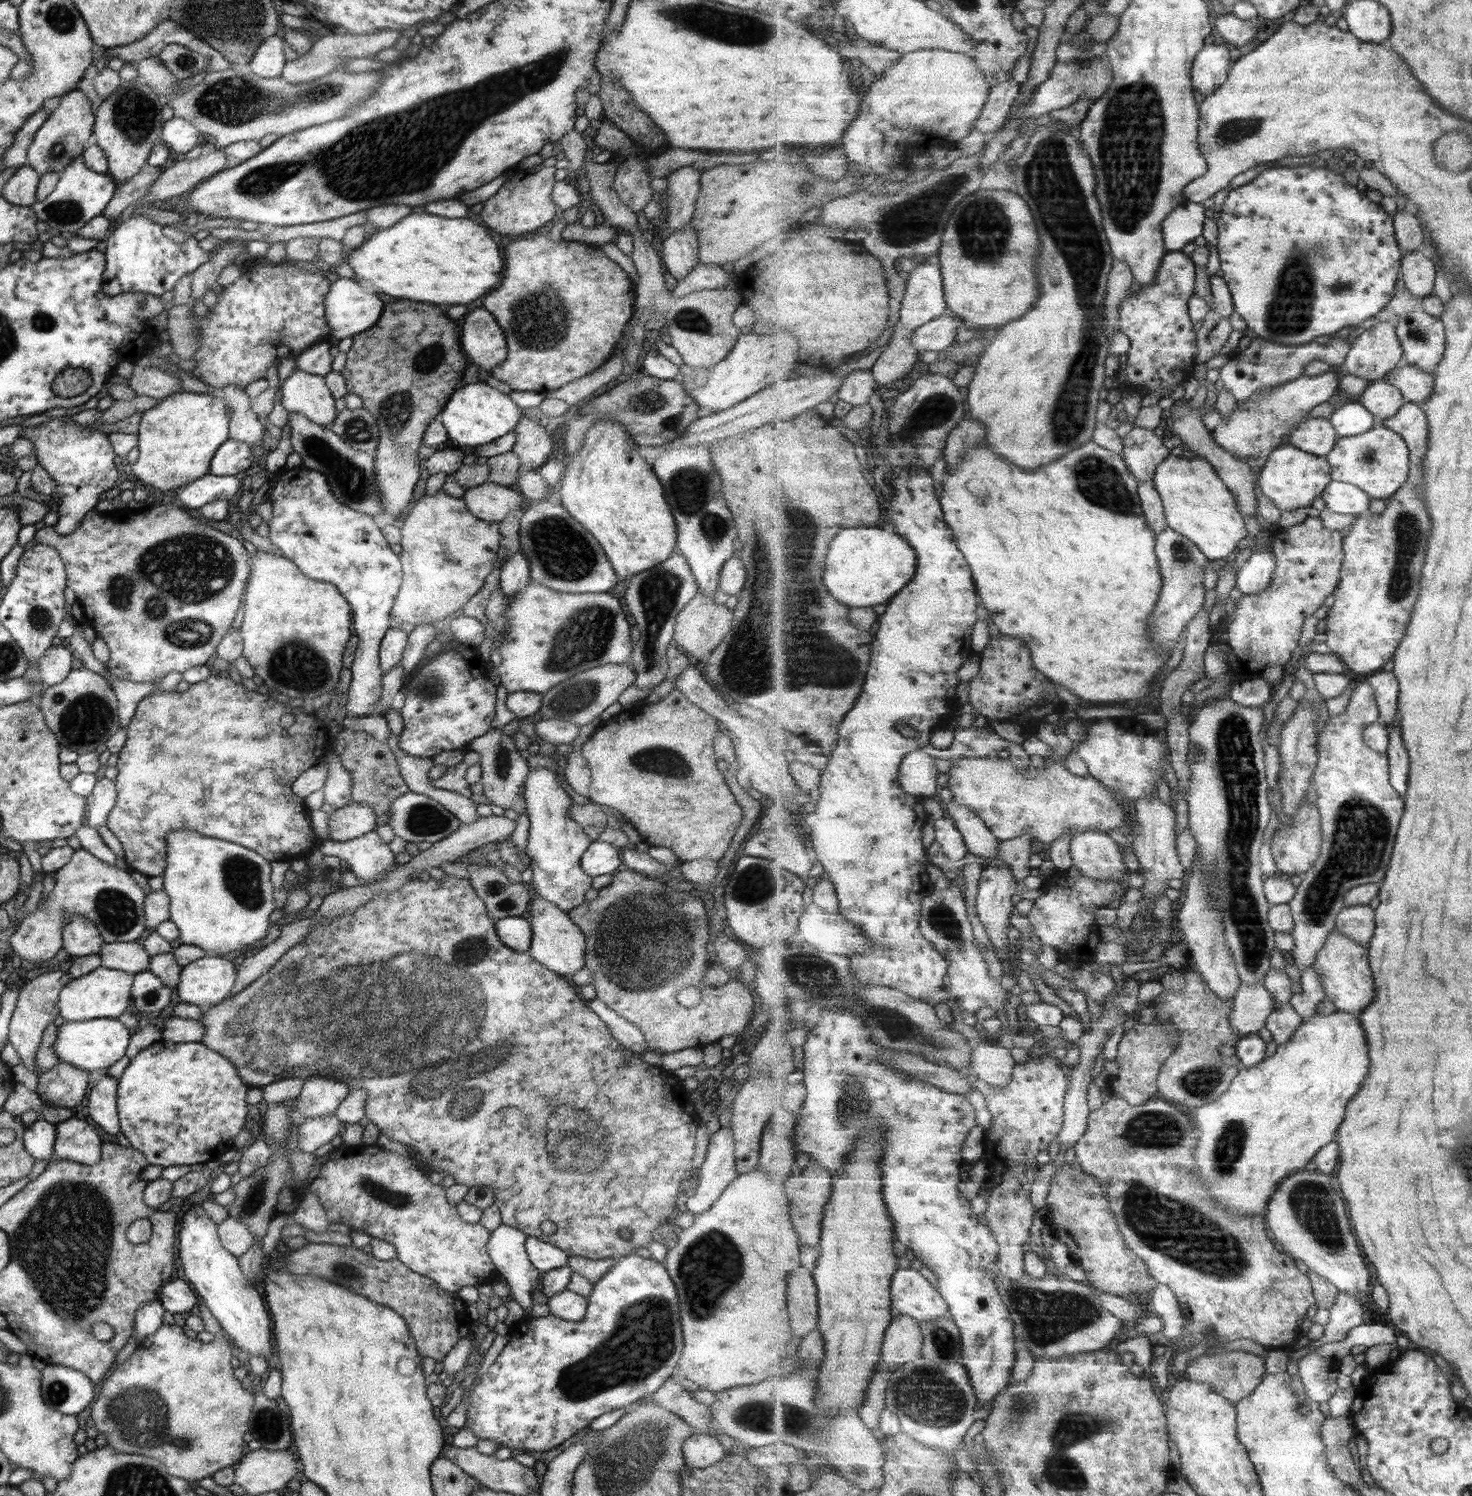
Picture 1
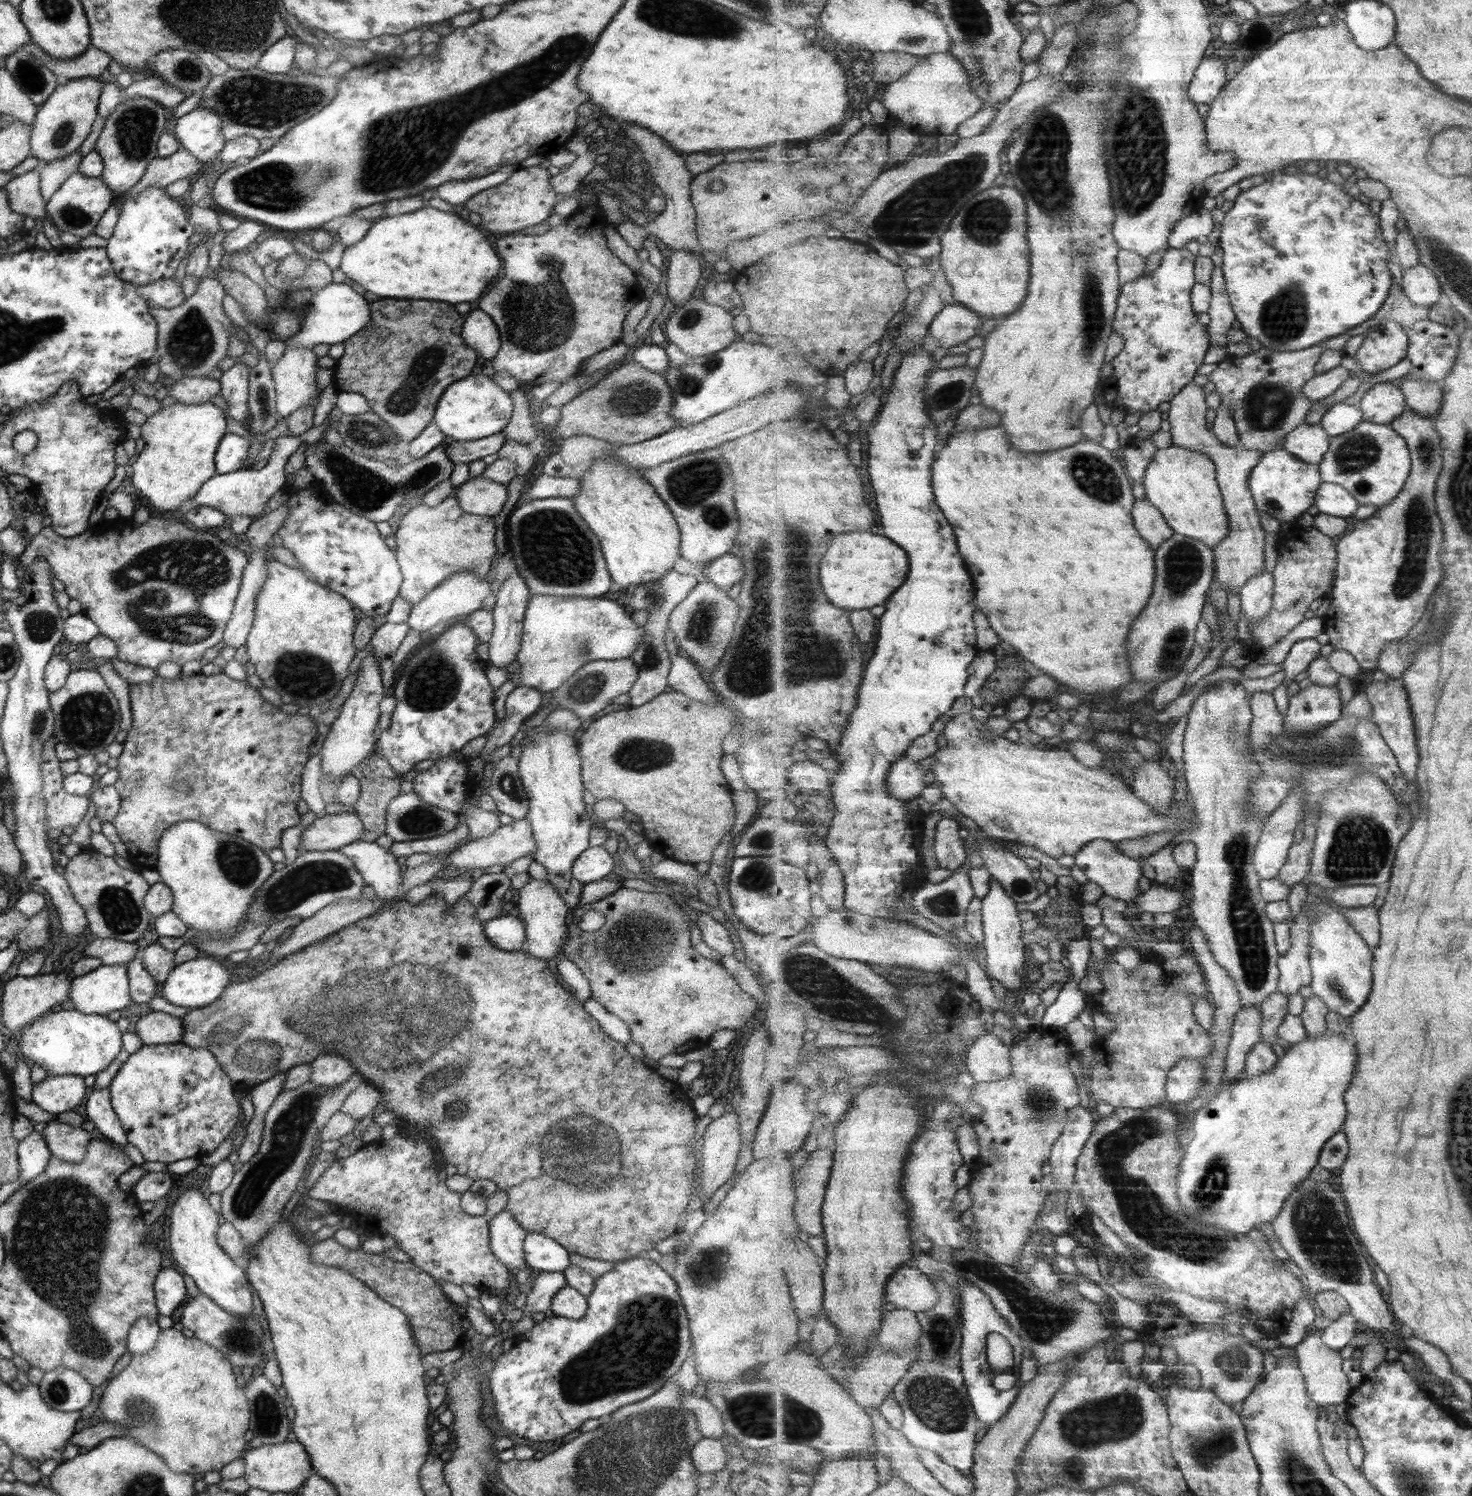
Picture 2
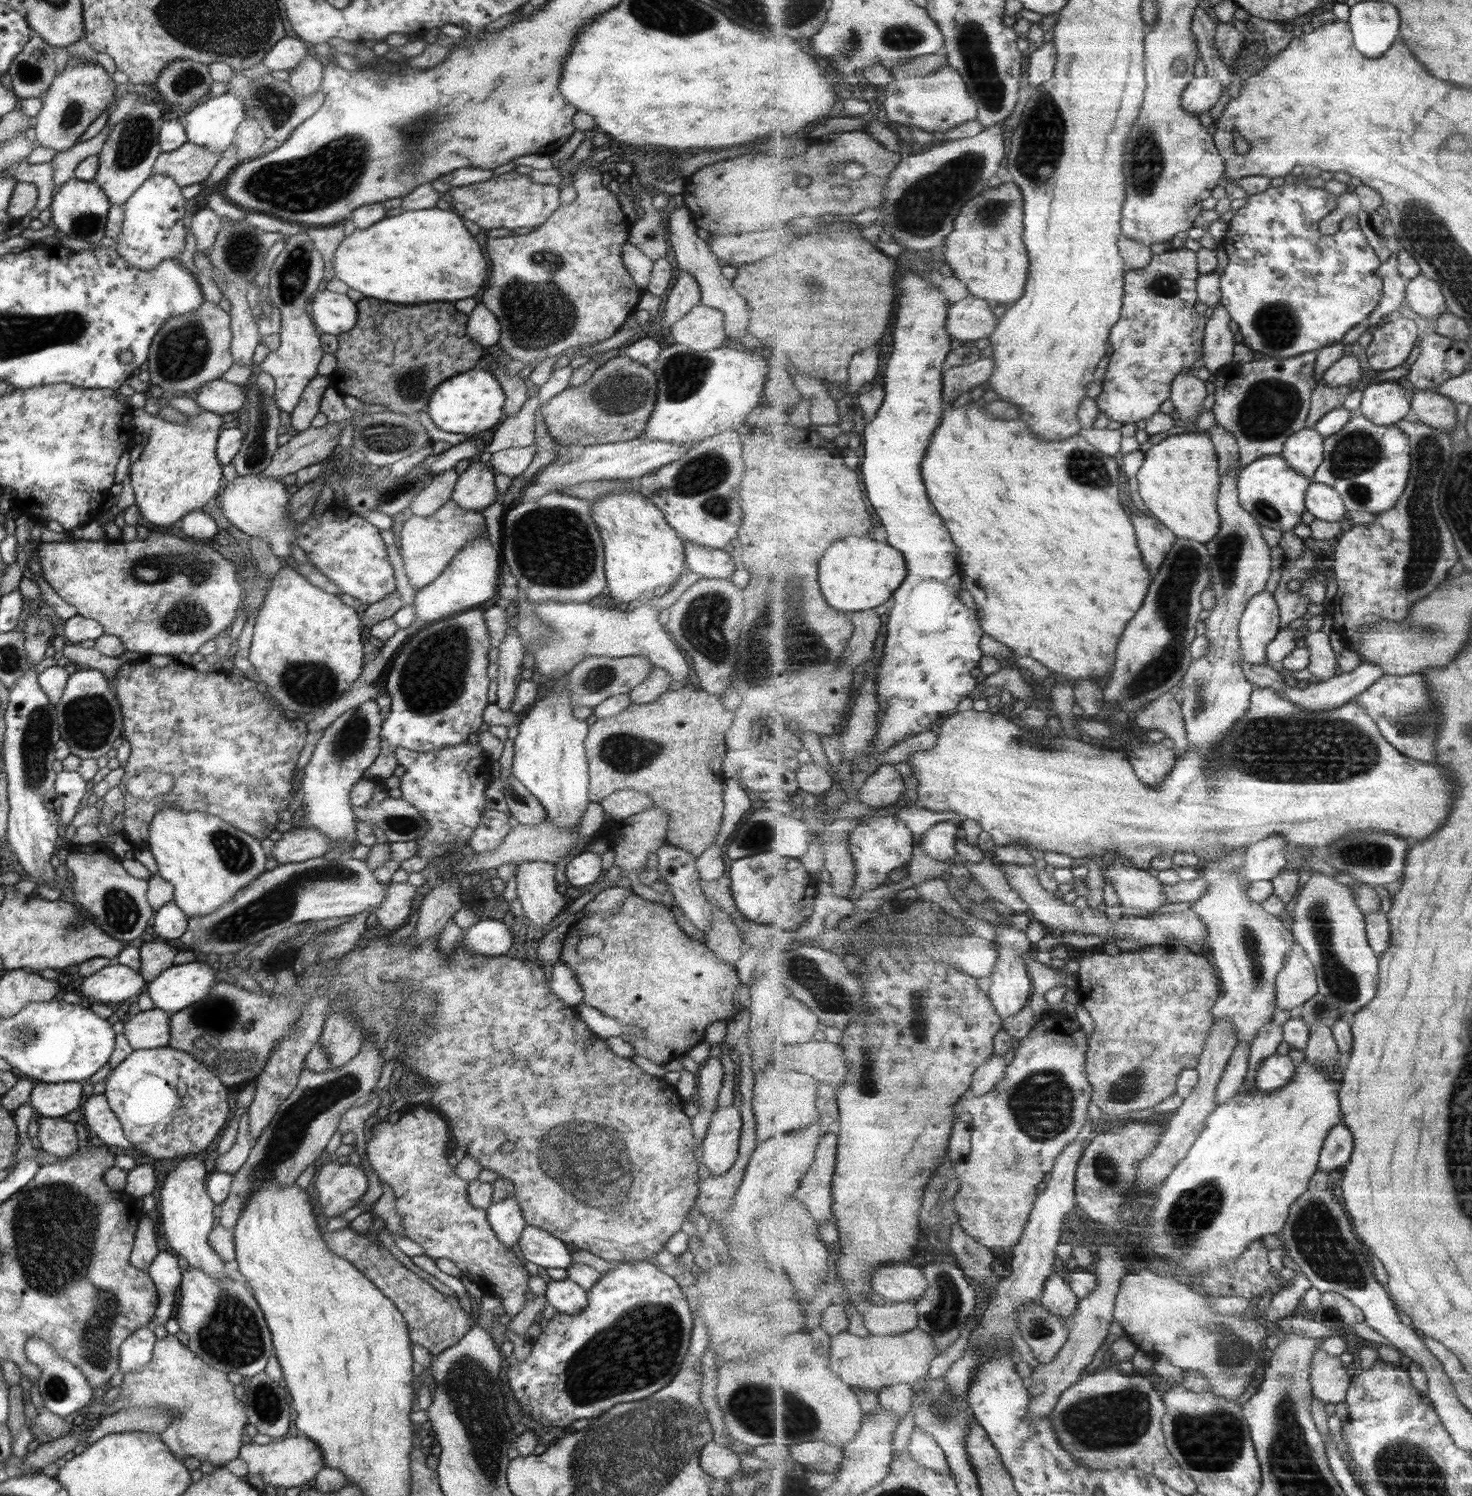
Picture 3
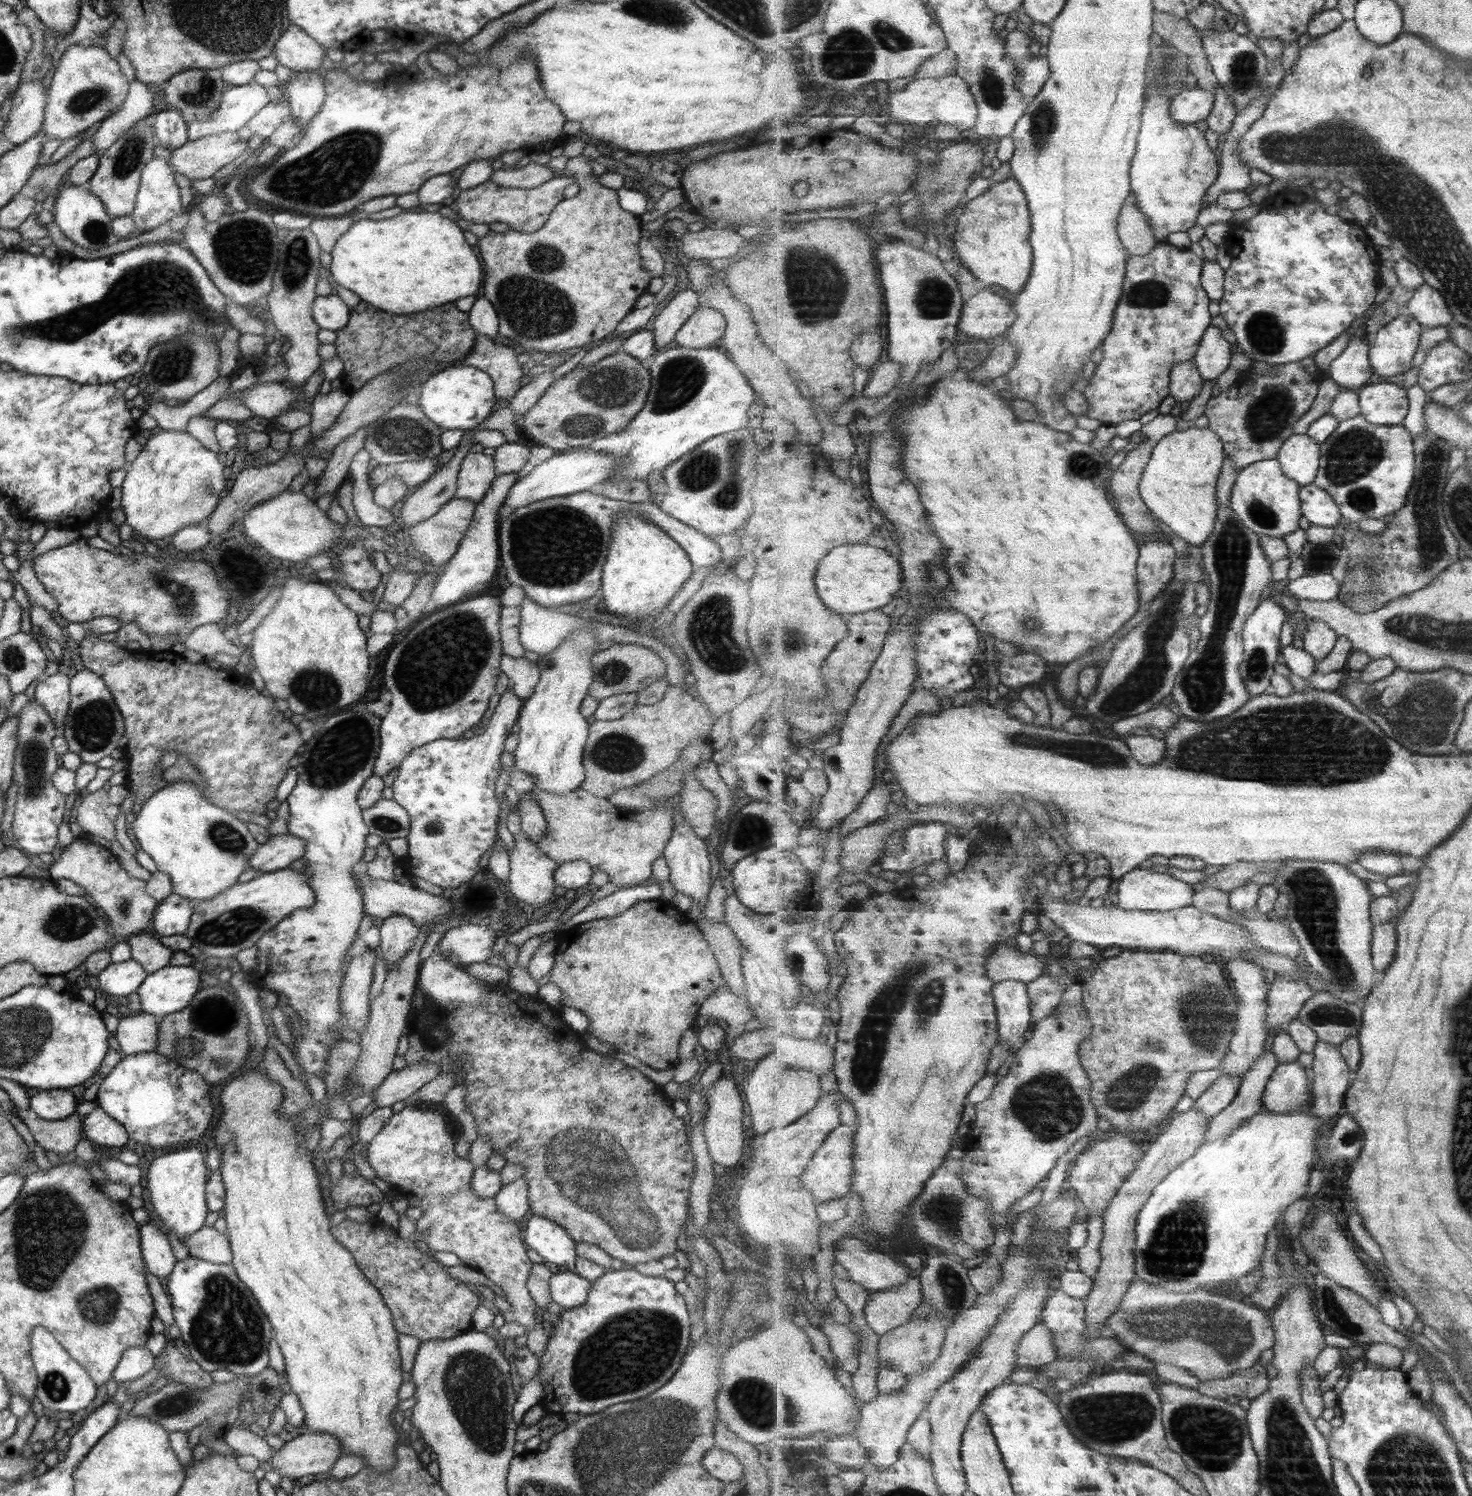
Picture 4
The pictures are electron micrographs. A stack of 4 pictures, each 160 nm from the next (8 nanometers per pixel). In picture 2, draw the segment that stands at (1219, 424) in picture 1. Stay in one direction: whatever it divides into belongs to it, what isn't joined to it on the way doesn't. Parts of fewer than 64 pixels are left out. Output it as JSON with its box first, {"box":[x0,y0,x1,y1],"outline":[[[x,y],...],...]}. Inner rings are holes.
{"box":[1302,366,1351,403],"outline":[[[1339,366],[1333,370],[1322,374],[1316,374],[1305,387],[1303,387],[1302,395],[1309,398],[1312,403],[1322,402],[1339,391],[1347,380],[1351,377],[1351,372],[1343,366]]]}

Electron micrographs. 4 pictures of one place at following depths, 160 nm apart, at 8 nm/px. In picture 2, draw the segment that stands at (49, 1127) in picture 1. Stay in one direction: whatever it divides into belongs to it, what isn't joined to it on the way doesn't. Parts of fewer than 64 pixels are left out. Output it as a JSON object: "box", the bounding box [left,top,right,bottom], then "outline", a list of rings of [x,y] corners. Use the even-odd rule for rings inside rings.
{"box":[16,1131,51,1183],"outline":[[[31,1131],[17,1143],[16,1155],[19,1171],[17,1179],[25,1183],[33,1180],[45,1170],[51,1156],[43,1140],[43,1135],[37,1131]]]}

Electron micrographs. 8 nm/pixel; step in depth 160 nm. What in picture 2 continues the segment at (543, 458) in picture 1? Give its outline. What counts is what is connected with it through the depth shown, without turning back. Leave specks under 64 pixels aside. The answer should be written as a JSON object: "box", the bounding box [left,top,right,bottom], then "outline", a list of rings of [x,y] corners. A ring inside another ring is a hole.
{"box":[502,389,543,451],"outline":[[[519,389],[508,394],[512,401],[512,411],[509,422],[505,424],[505,428],[502,430],[505,439],[525,443],[537,451],[543,439],[543,432],[541,427],[534,427],[533,414],[529,412],[529,402],[525,398],[526,394],[520,392]]]}

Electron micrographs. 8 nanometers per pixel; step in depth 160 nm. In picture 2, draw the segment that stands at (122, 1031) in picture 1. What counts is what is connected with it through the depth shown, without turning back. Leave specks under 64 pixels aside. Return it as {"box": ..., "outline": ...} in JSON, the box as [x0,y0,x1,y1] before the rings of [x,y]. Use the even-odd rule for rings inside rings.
{"box":[15,1009,122,1077],"outline":[[[60,1009],[43,1013],[33,1018],[33,1020],[27,1021],[22,1026],[19,1034],[15,1034],[17,1050],[21,1052],[25,1062],[30,1065],[41,1066],[43,1070],[46,1070],[48,1076],[67,1074],[80,1077],[97,1074],[99,1070],[103,1070],[111,1064],[111,1060],[117,1056],[117,1052],[122,1047],[120,1036],[121,1032],[117,1029],[115,1021],[111,1021],[103,1015],[90,1015],[75,1009]]]}

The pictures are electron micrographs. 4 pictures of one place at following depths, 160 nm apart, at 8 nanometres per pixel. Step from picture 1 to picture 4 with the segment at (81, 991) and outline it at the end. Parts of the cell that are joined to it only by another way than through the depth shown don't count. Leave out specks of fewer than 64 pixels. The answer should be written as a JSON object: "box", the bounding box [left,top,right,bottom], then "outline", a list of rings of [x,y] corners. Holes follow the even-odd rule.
{"box":[97,959,147,996],"outline":[[[133,959],[118,963],[109,963],[108,966],[97,974],[97,986],[103,996],[127,996],[136,992],[137,987],[146,978],[147,974],[141,964]]]}

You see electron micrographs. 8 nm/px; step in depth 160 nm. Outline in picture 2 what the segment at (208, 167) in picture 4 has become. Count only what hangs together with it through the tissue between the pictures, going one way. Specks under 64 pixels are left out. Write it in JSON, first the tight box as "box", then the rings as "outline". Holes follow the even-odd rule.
{"box":[126,146,202,198],"outline":[[[181,146],[170,156],[153,158],[139,182],[126,192],[126,198],[149,187],[165,187],[167,184],[173,184],[175,180],[189,178],[192,181],[202,172],[201,163]]]}

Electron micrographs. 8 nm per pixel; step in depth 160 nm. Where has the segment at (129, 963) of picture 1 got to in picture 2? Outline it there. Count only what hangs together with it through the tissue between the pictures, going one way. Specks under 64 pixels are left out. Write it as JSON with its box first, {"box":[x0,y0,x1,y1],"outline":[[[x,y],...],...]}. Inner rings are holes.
{"box":[81,937,136,966],"outline":[[[90,937],[89,944],[81,950],[81,956],[98,958],[103,966],[126,966],[134,957],[136,943],[123,942],[115,939]]]}

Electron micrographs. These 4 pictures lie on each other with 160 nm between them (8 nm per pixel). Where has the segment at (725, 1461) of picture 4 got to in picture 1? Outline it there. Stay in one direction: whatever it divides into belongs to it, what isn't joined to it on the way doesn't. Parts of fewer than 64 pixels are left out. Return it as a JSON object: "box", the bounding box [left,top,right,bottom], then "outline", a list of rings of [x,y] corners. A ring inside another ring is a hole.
{"box":[681,1432,725,1469],"outline":[[[693,1432],[683,1443],[681,1456],[687,1468],[702,1469],[721,1461],[725,1452],[717,1441],[715,1432],[708,1434]]]}

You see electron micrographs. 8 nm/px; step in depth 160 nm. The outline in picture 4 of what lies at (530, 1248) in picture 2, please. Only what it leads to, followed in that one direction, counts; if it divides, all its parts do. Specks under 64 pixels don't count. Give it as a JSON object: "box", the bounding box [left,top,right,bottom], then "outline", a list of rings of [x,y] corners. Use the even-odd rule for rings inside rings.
{"box":[525,1215,576,1272],"outline":[[[531,1215],[525,1224],[525,1248],[532,1248],[542,1260],[566,1266],[573,1272],[576,1252],[570,1234],[555,1221],[544,1216]]]}

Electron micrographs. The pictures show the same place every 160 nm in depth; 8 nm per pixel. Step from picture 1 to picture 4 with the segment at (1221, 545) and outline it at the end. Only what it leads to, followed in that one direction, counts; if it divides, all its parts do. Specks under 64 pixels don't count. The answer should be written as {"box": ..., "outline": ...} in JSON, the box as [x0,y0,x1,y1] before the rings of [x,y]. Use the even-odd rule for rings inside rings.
{"box":[1140,427,1226,546],"outline":[[[1209,427],[1173,432],[1153,449],[1140,484],[1141,496],[1159,520],[1188,544],[1202,546],[1214,534],[1220,508],[1218,478],[1226,457],[1223,441]]]}

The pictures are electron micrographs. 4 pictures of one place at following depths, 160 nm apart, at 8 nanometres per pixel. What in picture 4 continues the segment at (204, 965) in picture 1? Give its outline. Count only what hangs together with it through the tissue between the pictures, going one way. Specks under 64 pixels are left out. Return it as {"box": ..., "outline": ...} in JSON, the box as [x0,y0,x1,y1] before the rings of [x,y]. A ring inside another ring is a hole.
{"box":[137,966,199,1019],"outline":[[[165,966],[148,974],[137,987],[141,1013],[157,1019],[179,1012],[198,991],[199,974],[189,966]]]}

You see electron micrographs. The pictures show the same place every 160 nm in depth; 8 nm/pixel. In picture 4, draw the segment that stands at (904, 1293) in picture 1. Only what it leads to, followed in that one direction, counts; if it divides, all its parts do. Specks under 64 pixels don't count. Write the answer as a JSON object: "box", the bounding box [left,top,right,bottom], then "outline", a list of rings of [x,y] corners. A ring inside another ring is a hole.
{"box":[835,1237,913,1292],"outline":[[[842,1237],[835,1247],[836,1260],[848,1271],[848,1276],[871,1292],[895,1288],[913,1278],[907,1265],[877,1252],[859,1237]]]}

